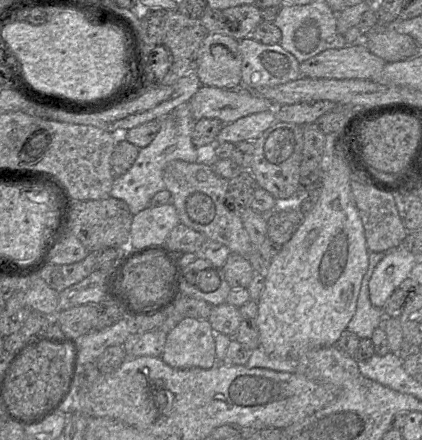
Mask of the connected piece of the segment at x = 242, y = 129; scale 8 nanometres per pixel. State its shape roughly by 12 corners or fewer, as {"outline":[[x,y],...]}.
{"outline":[[275,108],[224,125],[217,142],[255,141],[276,121]]}

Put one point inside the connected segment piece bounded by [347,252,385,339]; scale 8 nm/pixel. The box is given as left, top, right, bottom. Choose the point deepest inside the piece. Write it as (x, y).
(367, 318)

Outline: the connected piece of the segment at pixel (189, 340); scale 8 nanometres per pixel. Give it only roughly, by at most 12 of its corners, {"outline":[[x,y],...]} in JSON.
{"outline":[[184,317],[161,359],[177,369],[218,364],[208,319]]}

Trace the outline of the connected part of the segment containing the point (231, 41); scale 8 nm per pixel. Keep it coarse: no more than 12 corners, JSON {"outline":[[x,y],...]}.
{"outline":[[208,33],[194,71],[202,85],[242,85],[239,40]]}

